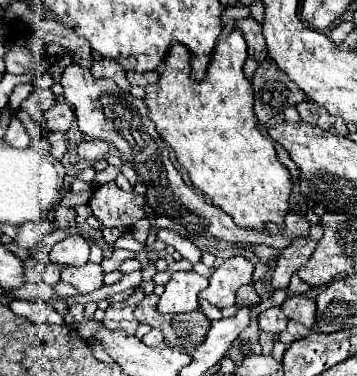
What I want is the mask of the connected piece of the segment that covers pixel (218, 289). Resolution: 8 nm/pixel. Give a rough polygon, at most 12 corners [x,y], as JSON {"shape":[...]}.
{"shape":[[233,256],[215,268],[199,298],[215,308],[235,304],[251,284],[253,264]]}

